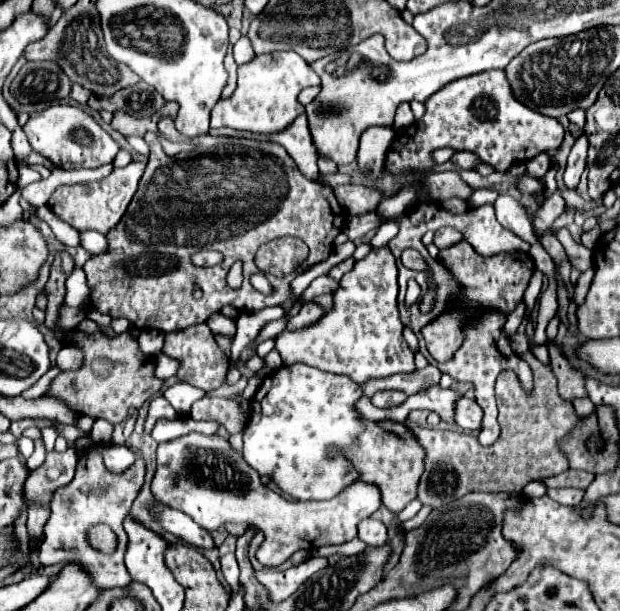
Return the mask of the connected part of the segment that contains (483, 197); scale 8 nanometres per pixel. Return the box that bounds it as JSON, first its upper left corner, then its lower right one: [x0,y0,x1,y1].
[472,189,498,207]

